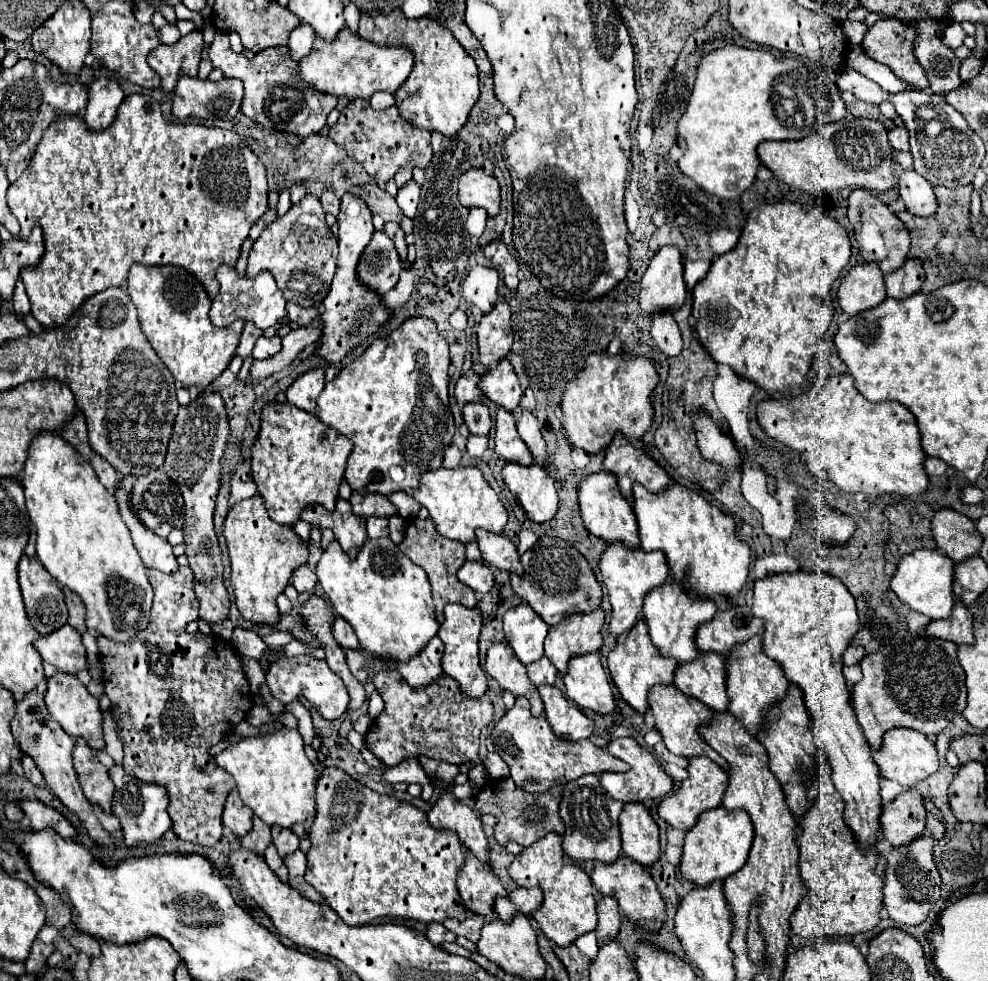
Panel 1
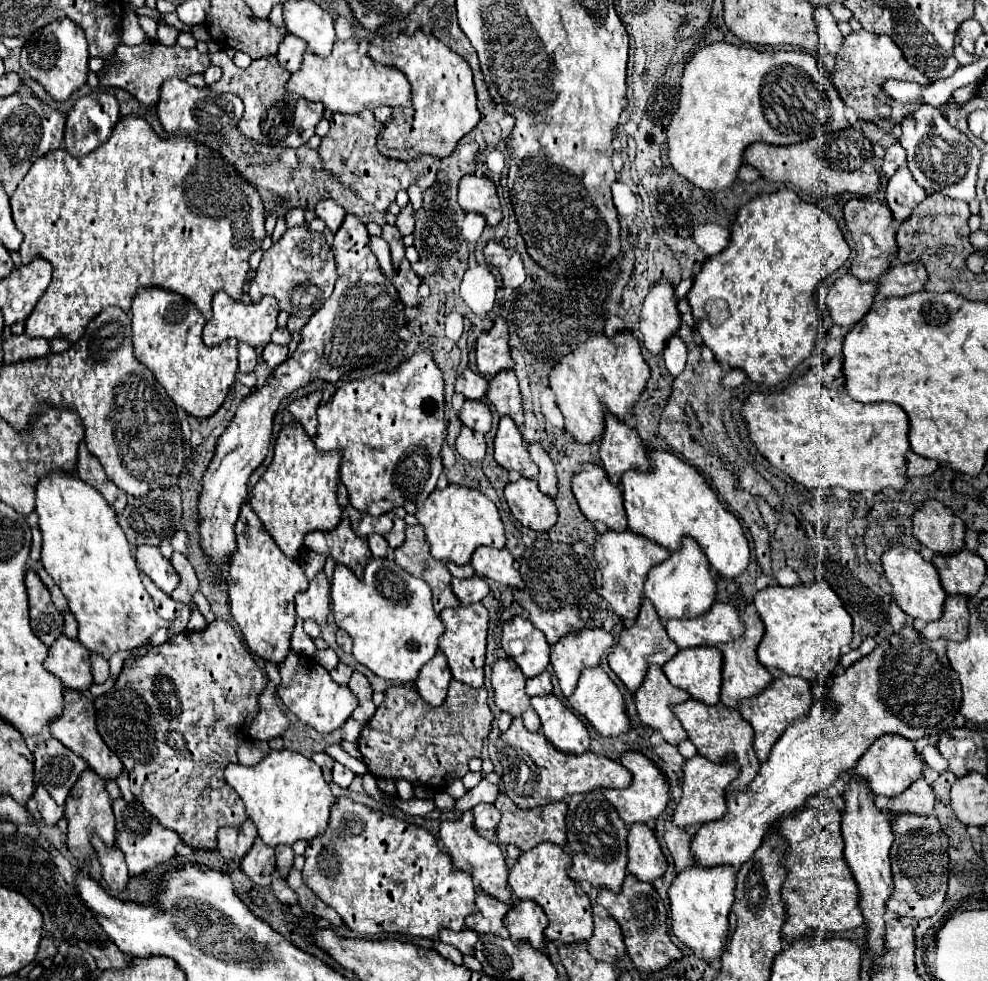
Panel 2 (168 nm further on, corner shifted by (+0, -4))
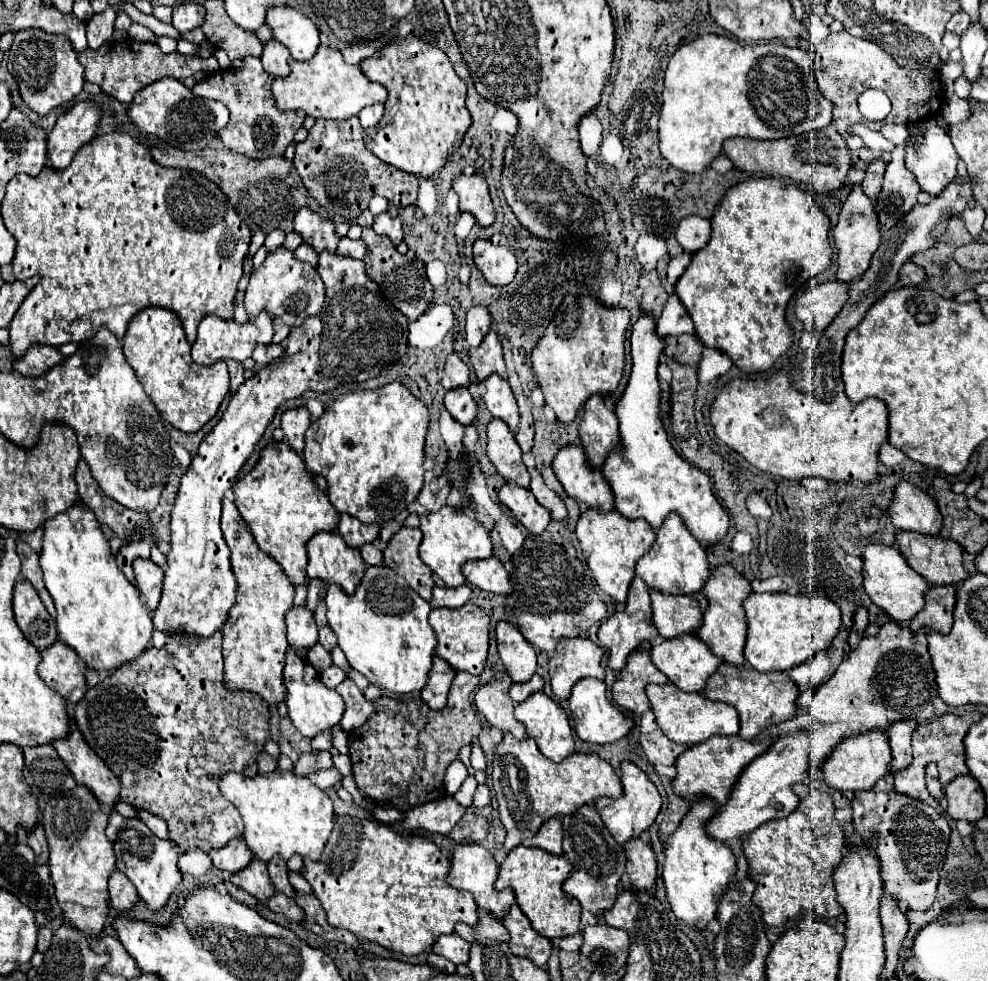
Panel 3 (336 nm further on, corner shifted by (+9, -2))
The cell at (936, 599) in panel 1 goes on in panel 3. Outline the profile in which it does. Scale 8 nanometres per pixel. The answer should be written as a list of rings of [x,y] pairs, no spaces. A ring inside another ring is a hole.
[[[872,543],[862,551],[862,575],[864,575],[864,591],[872,599],[874,605],[884,609],[896,621],[910,621],[924,607],[924,593],[928,583],[908,567],[906,559],[894,545]]]

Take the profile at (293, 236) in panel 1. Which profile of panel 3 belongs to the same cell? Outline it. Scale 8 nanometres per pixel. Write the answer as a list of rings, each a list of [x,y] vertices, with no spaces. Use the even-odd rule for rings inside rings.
[[[280,247],[270,253],[262,267],[252,273],[248,289],[246,289],[246,313],[250,319],[258,317],[260,311],[268,311],[274,317],[280,317],[288,327],[298,327],[306,317],[318,315],[324,305],[324,283],[316,271],[316,267],[300,263],[294,259],[294,253]]]

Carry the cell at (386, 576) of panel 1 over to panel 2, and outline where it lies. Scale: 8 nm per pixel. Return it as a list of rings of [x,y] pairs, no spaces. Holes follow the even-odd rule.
[[[371,557],[371,561],[367,561],[363,579],[351,575],[347,567],[335,567],[331,581],[331,603],[333,603],[333,617],[337,627],[345,629],[353,639],[355,659],[361,665],[369,667],[375,675],[391,681],[413,683],[419,675],[419,669],[437,653],[437,639],[445,631],[439,615],[433,611],[431,591],[427,583],[403,571],[391,557],[383,557],[383,559]]]

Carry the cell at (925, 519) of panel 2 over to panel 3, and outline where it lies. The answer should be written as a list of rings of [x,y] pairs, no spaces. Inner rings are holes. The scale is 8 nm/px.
[[[900,481],[896,485],[888,513],[898,529],[918,531],[924,535],[938,535],[942,529],[942,515],[936,501],[908,481]]]

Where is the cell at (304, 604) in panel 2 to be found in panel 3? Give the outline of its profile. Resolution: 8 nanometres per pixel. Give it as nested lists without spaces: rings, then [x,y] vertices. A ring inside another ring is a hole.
[[[294,607],[286,613],[286,635],[288,645],[296,653],[312,649],[318,643],[318,627],[314,615],[306,607]]]

